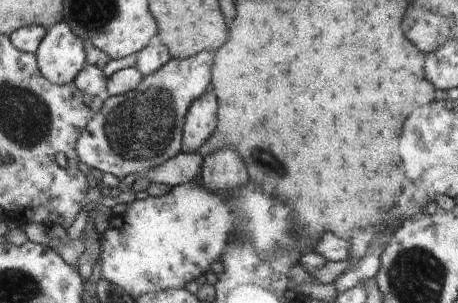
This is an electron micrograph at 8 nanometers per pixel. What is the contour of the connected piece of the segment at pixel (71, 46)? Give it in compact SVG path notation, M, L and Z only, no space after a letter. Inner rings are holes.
M64 20L49 29L37 52L44 76L57 85L71 83L84 66L84 44Z

